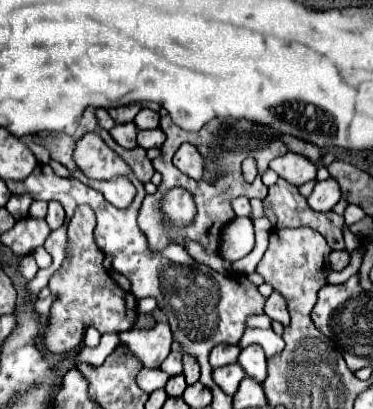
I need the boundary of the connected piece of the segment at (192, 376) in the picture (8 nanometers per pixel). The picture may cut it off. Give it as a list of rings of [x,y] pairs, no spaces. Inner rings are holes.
[[[183,354],[183,374],[187,378],[187,384],[195,384],[199,380],[199,366],[197,360],[189,354]]]

